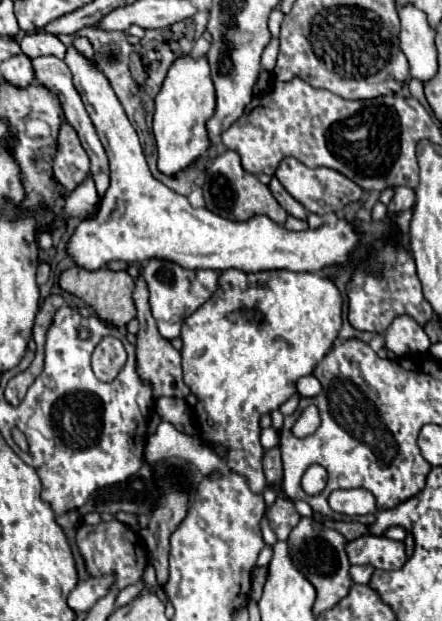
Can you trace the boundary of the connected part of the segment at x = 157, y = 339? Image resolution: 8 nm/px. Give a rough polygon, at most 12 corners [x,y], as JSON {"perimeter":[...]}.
{"perimeter":[[143,276],[135,280],[137,374],[153,398],[189,396],[181,354],[161,340]]}

